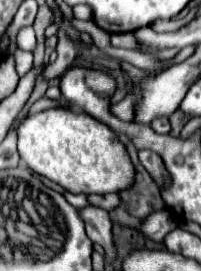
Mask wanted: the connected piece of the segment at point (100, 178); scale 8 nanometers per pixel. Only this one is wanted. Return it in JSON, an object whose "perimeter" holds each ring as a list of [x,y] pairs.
{"perimeter":[[[46,109],[28,115],[18,127],[18,153],[28,169],[70,193],[112,193],[134,181],[134,167],[118,135],[84,111]]]}

